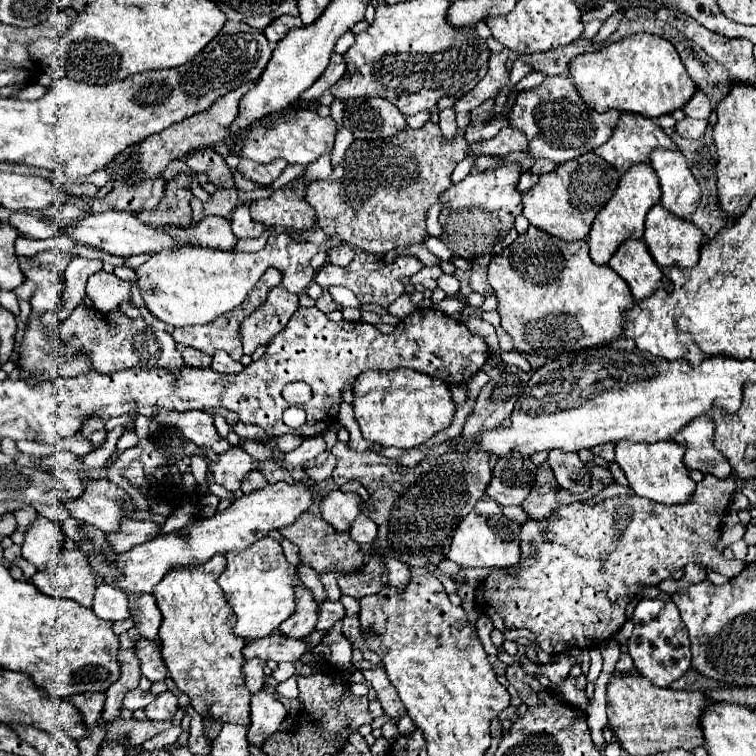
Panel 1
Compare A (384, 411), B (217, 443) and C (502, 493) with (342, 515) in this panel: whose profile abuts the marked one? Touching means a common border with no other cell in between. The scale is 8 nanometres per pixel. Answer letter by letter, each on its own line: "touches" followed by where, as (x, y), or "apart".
A: apart
B: apart
C: apart

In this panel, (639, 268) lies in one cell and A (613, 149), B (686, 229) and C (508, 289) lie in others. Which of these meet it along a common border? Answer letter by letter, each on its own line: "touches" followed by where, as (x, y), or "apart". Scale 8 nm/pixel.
A: apart
B: touches (651, 254)
C: touches (622, 281)

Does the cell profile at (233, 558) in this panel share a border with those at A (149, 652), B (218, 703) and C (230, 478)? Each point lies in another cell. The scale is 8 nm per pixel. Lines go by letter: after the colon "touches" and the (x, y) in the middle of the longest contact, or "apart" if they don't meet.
A: apart
B: touches (228, 602)
C: apart

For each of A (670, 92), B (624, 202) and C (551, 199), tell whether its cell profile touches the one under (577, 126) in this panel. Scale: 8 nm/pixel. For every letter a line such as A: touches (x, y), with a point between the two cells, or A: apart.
A: touches (587, 104)
B: apart
C: touches (575, 158)

